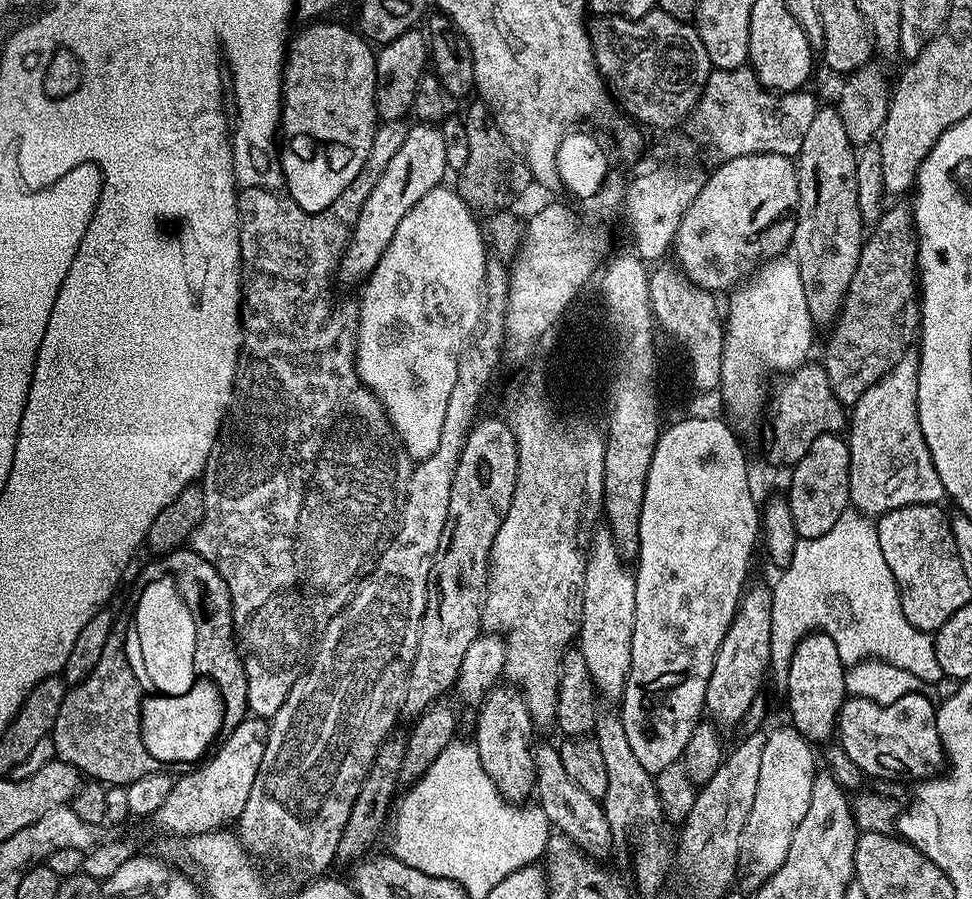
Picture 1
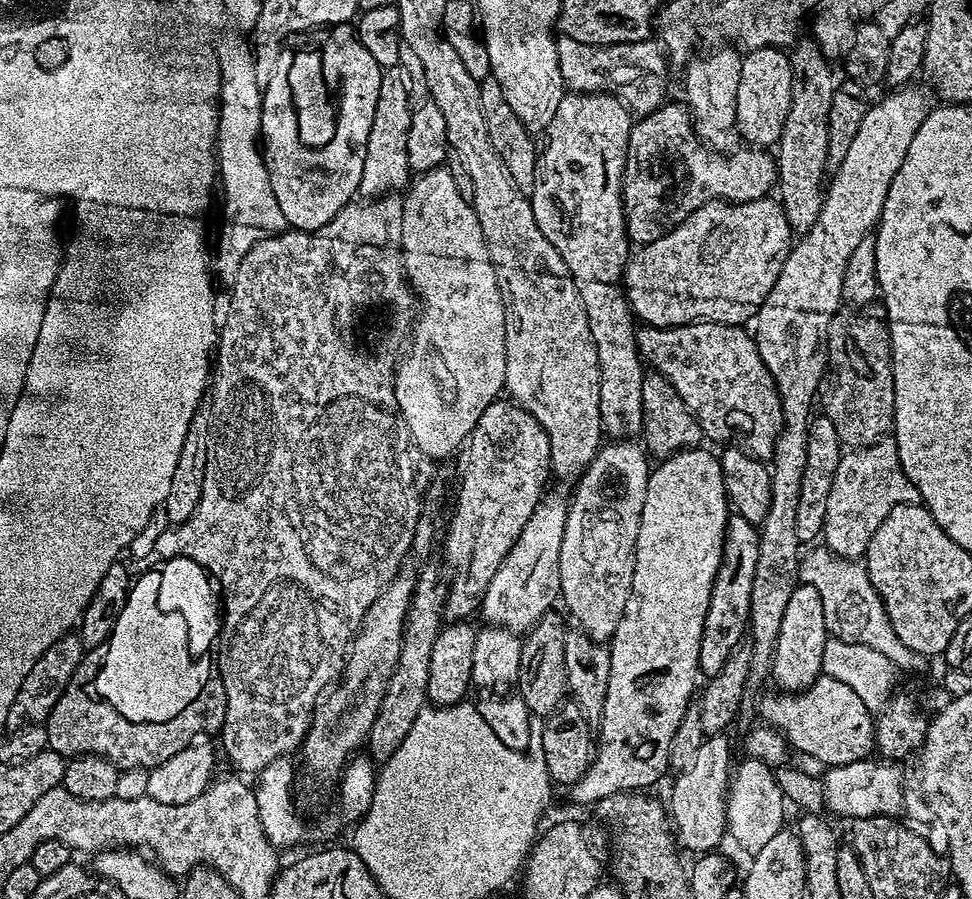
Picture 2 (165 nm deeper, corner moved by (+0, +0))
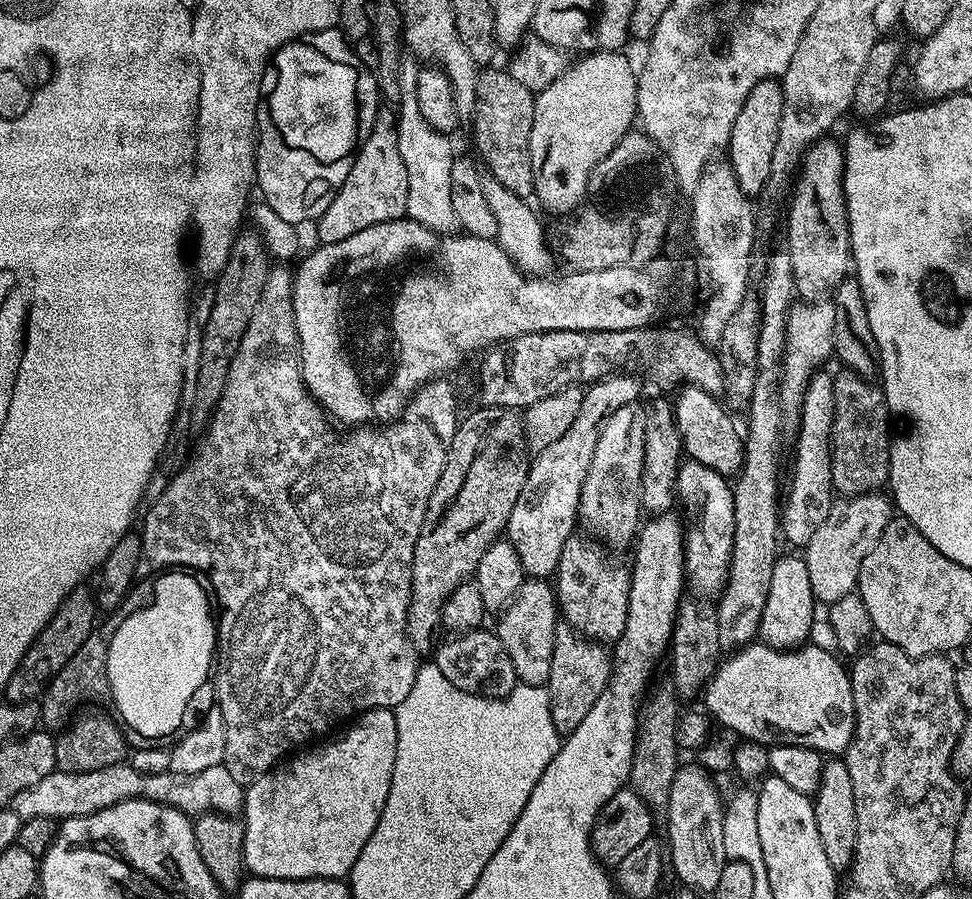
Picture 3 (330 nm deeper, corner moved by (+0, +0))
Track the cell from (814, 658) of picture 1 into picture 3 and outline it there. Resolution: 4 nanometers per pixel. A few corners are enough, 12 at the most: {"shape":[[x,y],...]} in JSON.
{"shape":[[781,555],[758,633],[767,648],[809,639],[818,601],[803,555]]}

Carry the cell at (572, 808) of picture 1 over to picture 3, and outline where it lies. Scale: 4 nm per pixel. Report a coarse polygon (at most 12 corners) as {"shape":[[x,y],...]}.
{"shape":[[495,631],[449,635],[434,663],[450,686],[508,695],[518,681]]}

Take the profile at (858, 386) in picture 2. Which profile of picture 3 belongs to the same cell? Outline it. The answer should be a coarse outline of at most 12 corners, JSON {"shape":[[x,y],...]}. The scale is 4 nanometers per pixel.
{"shape":[[832,381],[833,489],[887,485],[892,436],[883,387]]}

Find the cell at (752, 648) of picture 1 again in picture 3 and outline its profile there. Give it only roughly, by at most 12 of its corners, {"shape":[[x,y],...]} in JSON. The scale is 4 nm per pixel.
{"shape":[[689,459],[676,494],[688,515],[684,575],[719,597],[734,546],[729,477]]}

